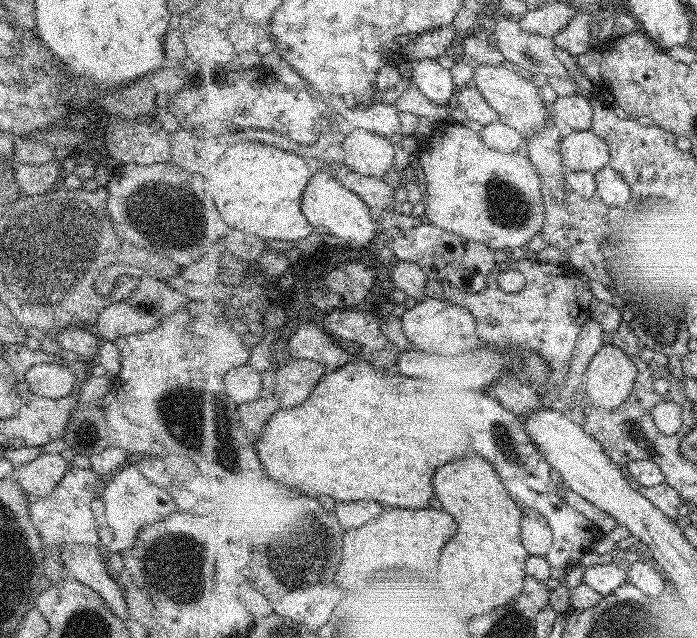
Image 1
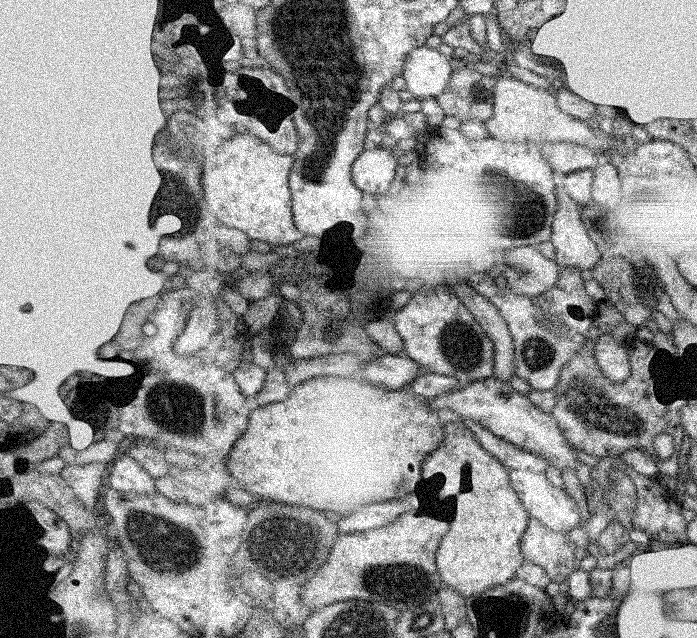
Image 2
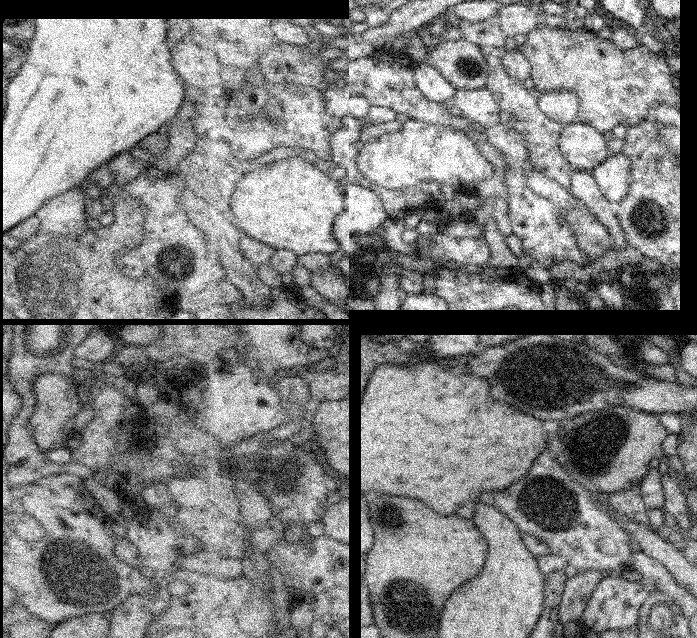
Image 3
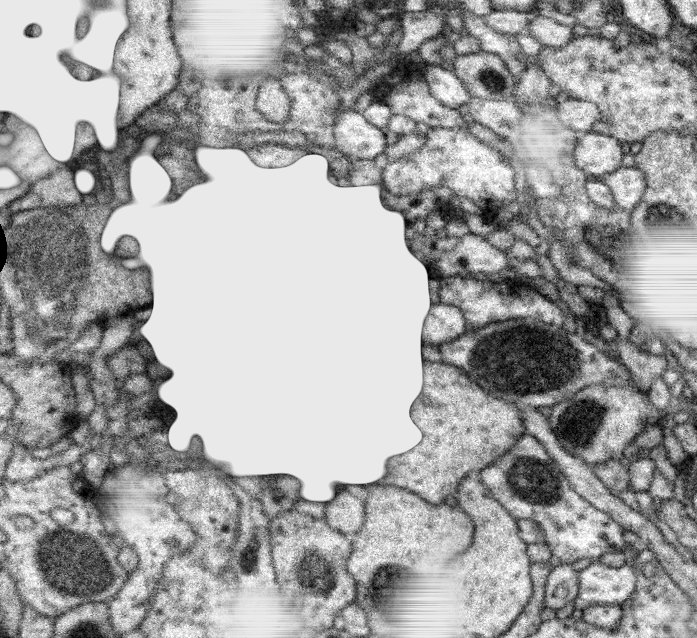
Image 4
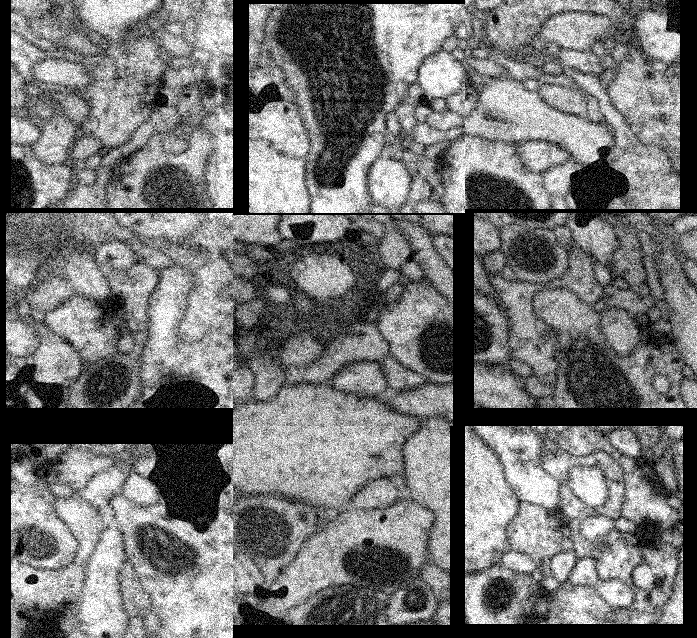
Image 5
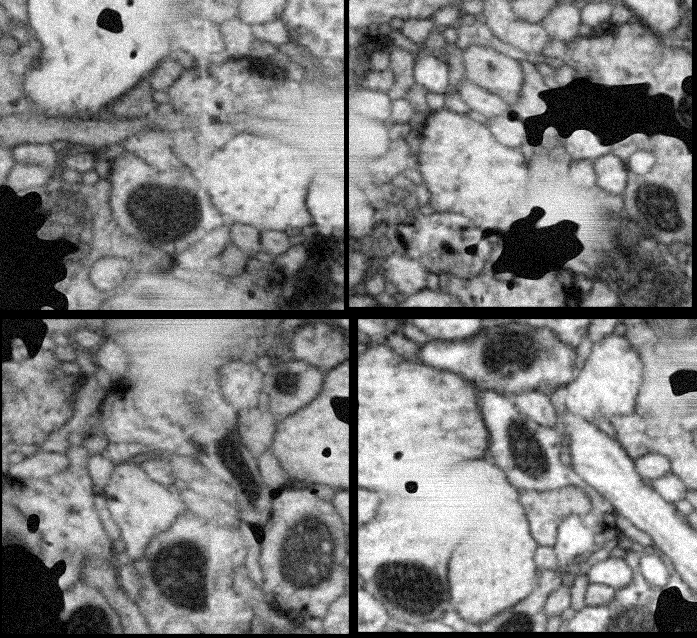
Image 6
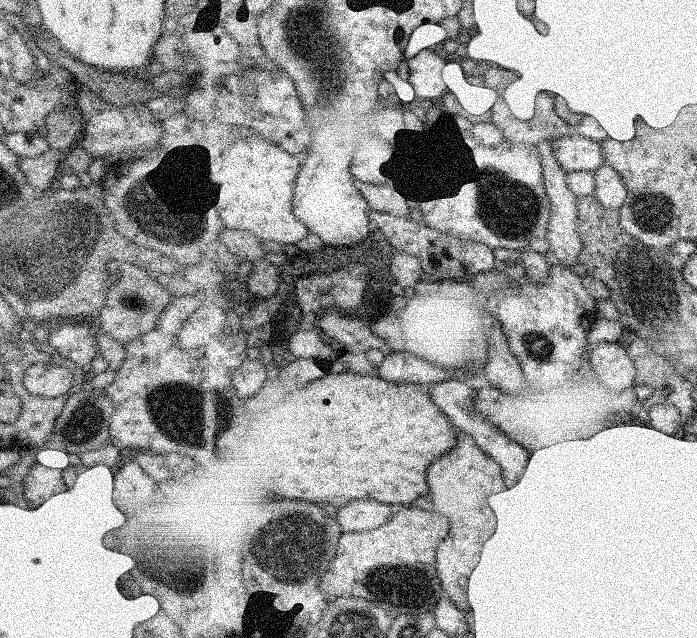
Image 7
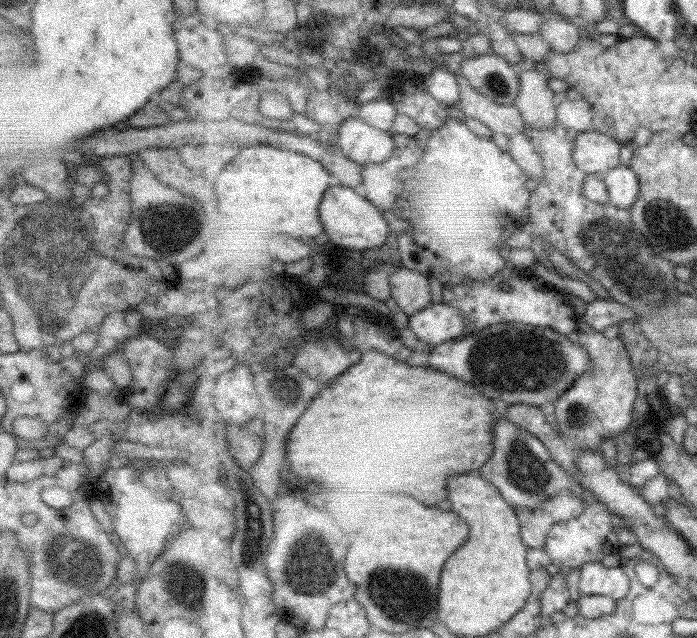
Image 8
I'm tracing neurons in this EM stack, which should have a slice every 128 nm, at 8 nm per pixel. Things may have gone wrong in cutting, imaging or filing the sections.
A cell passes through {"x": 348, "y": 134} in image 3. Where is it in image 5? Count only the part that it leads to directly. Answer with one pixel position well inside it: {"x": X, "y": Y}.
{"x": 390, "y": 184}

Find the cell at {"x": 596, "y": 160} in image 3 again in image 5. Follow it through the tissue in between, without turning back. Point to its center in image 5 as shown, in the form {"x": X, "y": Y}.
{"x": 539, "y": 156}

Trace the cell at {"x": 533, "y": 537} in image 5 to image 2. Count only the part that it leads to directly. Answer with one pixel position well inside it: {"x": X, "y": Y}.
{"x": 543, "y": 547}

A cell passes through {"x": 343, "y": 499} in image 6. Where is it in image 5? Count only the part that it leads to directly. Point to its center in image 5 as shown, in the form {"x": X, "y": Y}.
{"x": 381, "y": 494}

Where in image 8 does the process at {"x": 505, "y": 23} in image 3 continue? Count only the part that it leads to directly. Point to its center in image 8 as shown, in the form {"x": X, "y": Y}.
{"x": 564, "y": 37}

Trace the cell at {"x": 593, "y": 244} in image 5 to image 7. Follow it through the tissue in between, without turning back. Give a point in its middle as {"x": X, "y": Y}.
{"x": 567, "y": 244}

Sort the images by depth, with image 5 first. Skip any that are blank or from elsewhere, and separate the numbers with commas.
5, 2, 7, 1, 6, 8, 4, 3

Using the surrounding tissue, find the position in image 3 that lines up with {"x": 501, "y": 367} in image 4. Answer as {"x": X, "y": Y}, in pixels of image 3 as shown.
{"x": 513, "y": 383}

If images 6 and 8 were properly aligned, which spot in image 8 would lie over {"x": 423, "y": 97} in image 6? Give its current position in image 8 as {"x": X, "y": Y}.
{"x": 428, "y": 109}

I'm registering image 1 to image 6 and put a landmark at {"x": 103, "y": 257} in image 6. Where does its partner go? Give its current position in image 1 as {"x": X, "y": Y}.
{"x": 108, "y": 267}

